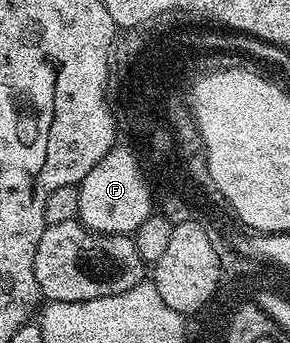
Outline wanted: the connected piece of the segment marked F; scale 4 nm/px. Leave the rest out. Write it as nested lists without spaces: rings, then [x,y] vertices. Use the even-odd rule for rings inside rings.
[[[120,147],[111,148],[78,185],[80,189],[80,214],[78,217],[80,223],[86,225],[91,232],[105,232],[107,236],[135,233],[136,228],[142,226],[142,222],[146,222],[146,218],[153,215],[154,212],[154,208],[152,208],[154,192],[150,184],[144,181],[144,172],[140,169],[135,154],[128,148]]]

